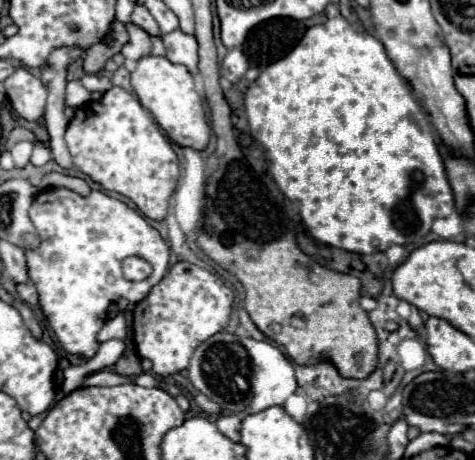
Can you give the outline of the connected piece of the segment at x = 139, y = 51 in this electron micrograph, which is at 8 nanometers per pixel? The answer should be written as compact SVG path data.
M127 23L125 25L127 33L129 33L129 41L123 45L121 53L125 55L125 59L141 59L145 55L151 53L151 39L149 39L149 33L145 29L141 29L139 25L135 23Z

